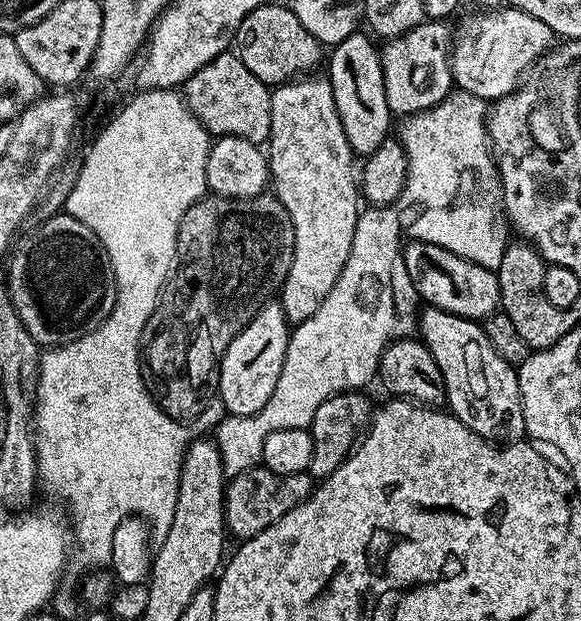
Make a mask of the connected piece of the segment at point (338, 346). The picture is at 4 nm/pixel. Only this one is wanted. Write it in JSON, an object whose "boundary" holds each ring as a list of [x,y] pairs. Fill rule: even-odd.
{"boundary":[[[452,91],[432,109],[422,109],[419,113],[402,118],[403,126],[399,129],[397,140],[407,156],[407,178],[401,195],[395,200],[393,208],[367,207],[360,212],[353,231],[353,247],[349,247],[349,259],[345,259],[345,267],[333,291],[325,295],[325,303],[321,303],[309,319],[294,326],[294,336],[296,333],[299,338],[296,341],[294,338],[293,345],[299,348],[299,357],[295,357],[294,348],[289,347],[285,351],[285,363],[281,367],[281,376],[277,378],[277,387],[273,387],[273,395],[269,395],[269,403],[253,415],[228,415],[213,430],[213,440],[223,460],[223,472],[228,478],[256,468],[262,462],[265,438],[273,435],[273,431],[289,427],[308,428],[317,407],[321,407],[325,399],[334,393],[362,390],[363,384],[378,374],[381,355],[391,344],[387,337],[387,333],[391,333],[391,305],[383,305],[383,297],[391,297],[391,273],[404,273],[407,269],[403,262],[403,229],[411,233],[407,235],[412,238],[445,247],[445,251],[453,251],[453,255],[469,259],[469,263],[477,267],[496,271],[501,267],[503,252],[509,241],[503,238],[503,188],[487,135],[488,112],[488,102],[477,95]]]}

